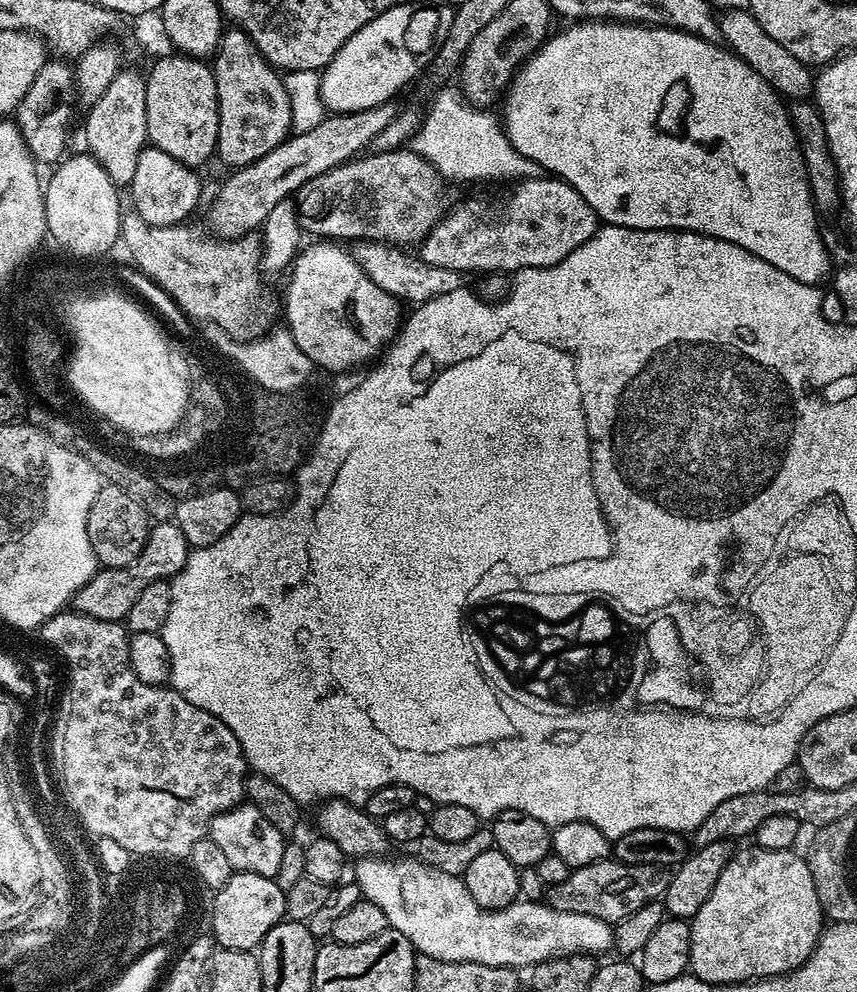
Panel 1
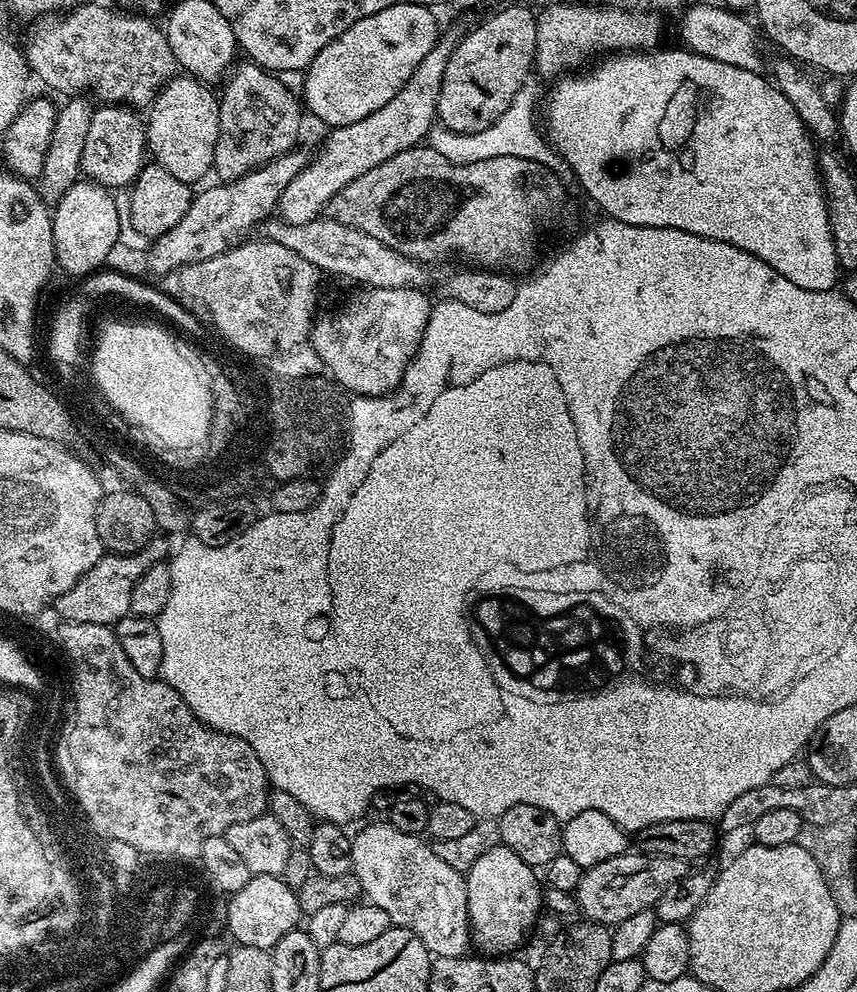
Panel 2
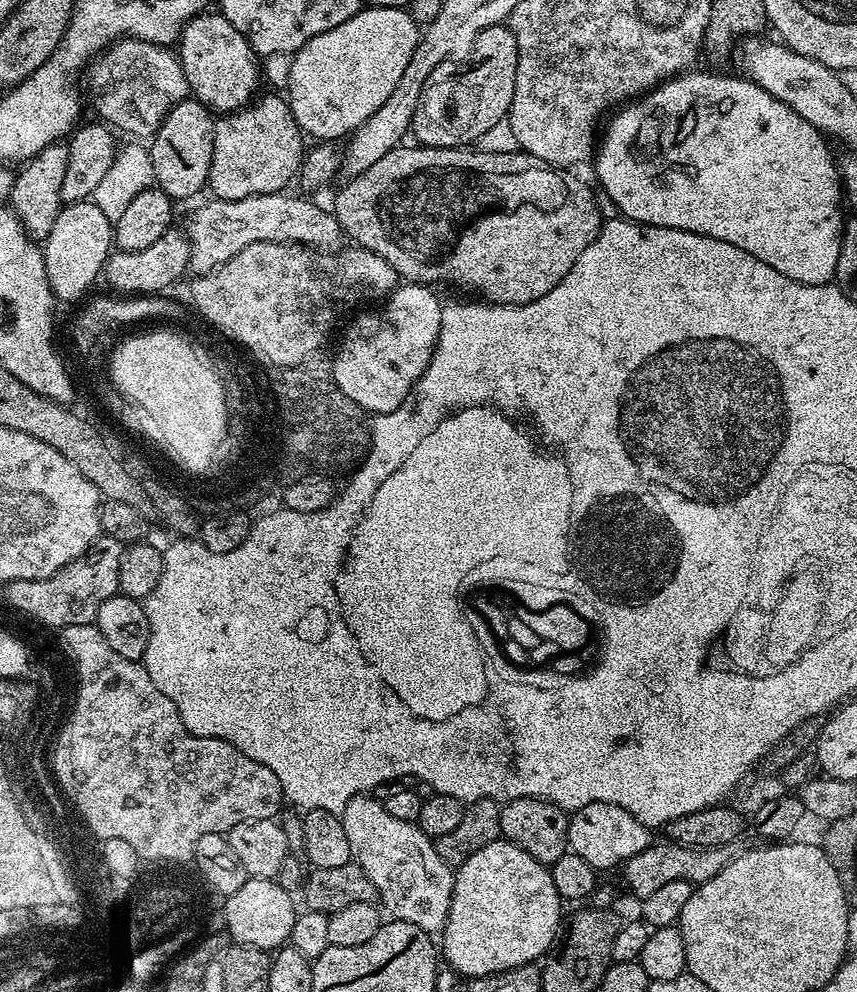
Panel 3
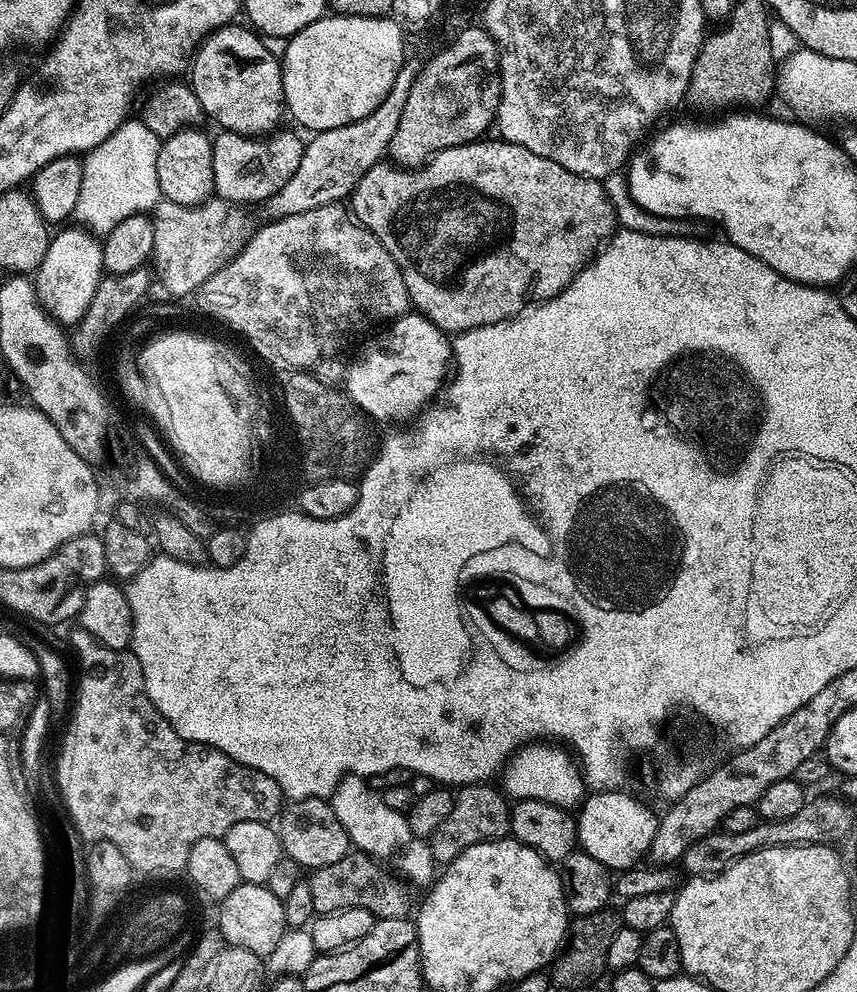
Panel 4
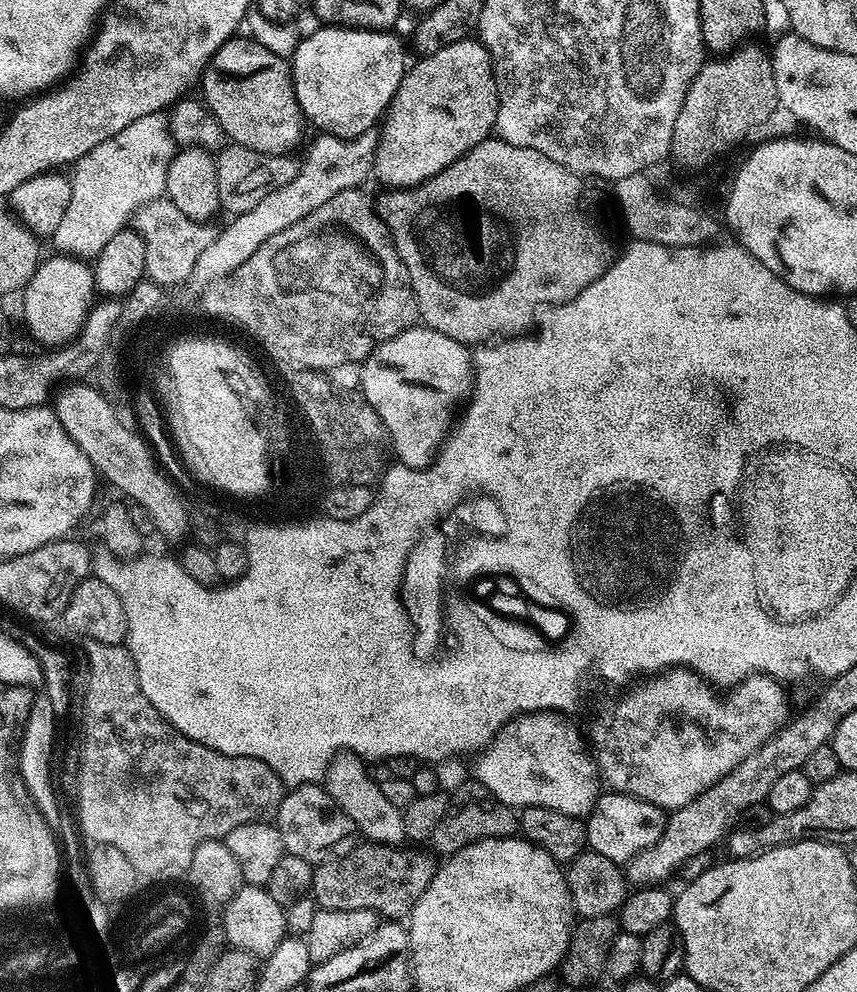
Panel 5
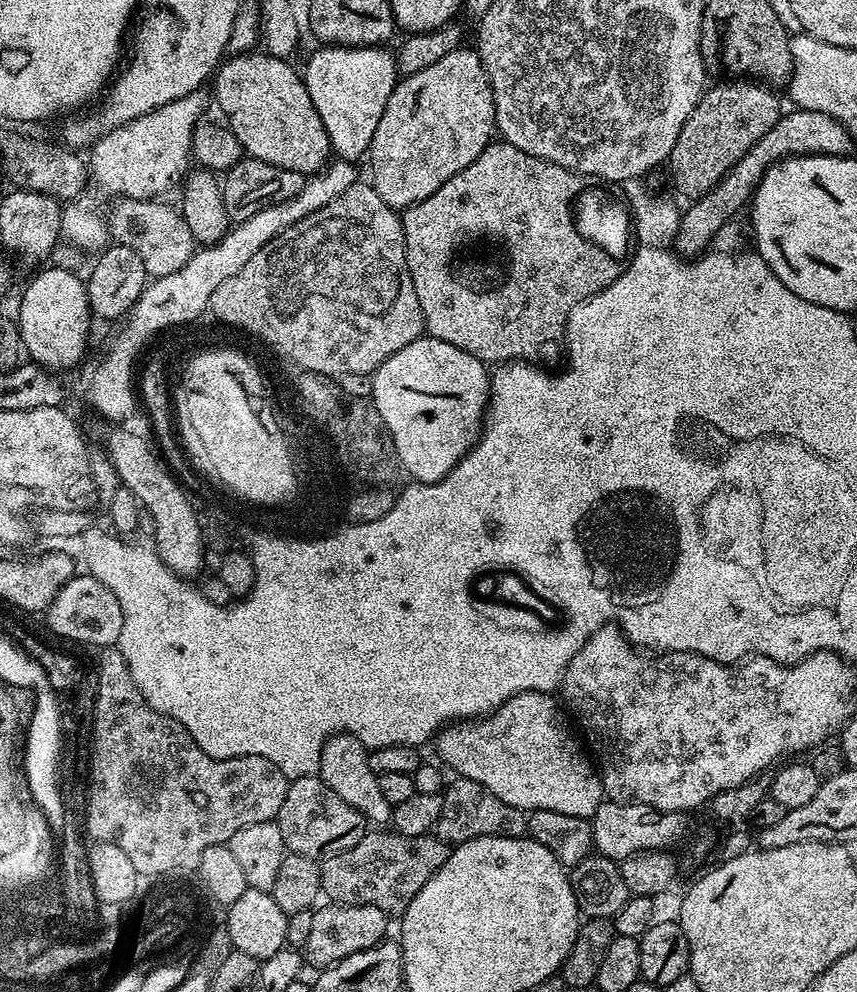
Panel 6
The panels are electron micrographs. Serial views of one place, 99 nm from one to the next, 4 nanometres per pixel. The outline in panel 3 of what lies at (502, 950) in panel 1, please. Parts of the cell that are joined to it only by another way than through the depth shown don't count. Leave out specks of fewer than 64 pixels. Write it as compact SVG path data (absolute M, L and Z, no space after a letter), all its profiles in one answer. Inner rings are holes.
M372 794L350 798L350 802L344 807L342 819L346 838L350 842L353 861L364 871L366 878L374 882L383 911L391 919L410 922L429 934L443 933L454 890L454 869L446 862L442 862L442 858L438 858L435 843L421 830L419 823L411 824L393 818L390 810L386 810L384 803Z

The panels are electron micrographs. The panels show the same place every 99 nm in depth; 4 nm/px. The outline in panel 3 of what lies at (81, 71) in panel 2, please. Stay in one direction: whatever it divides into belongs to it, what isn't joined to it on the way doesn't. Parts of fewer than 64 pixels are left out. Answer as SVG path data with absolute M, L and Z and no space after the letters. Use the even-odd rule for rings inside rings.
M124 37L106 47L89 63L85 78L88 86L86 96L87 99L89 96L95 112L99 115L97 117L109 127L117 131L120 129L132 135L129 137L138 140L148 140L155 136L168 111L174 105L189 99L191 95L186 72L182 69L179 57L169 47L132 37Z

